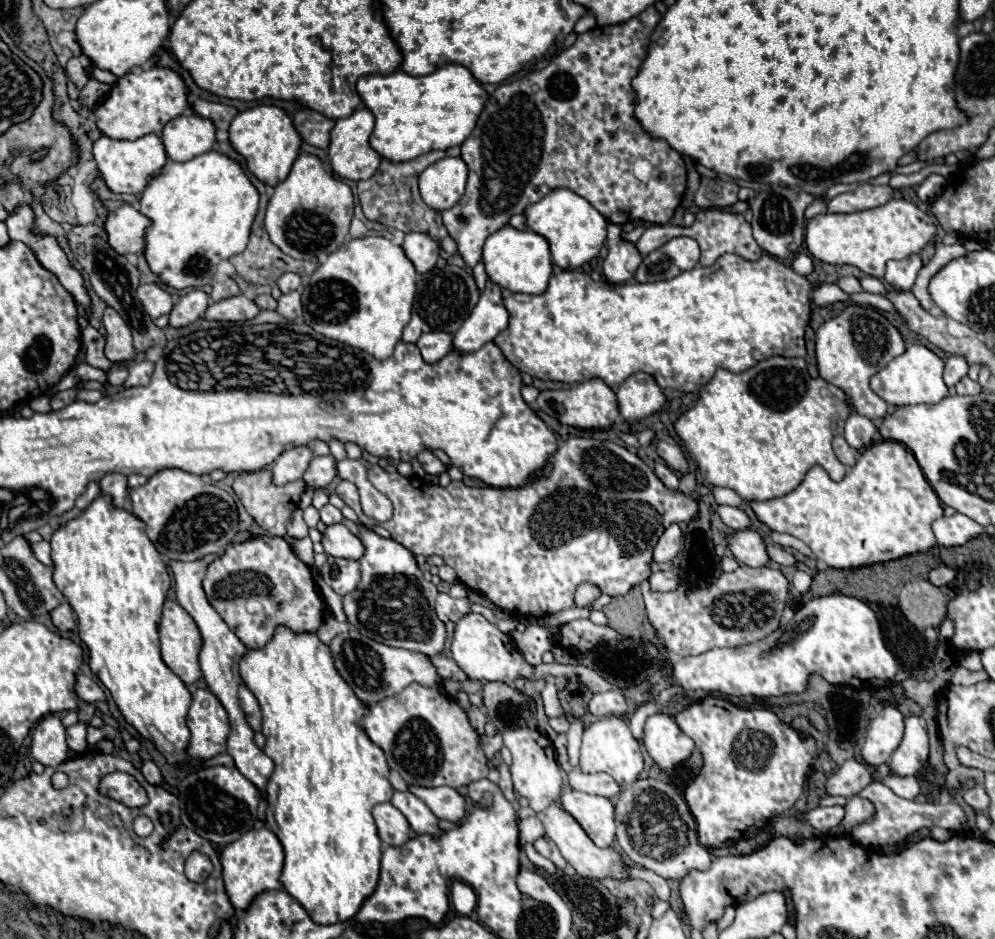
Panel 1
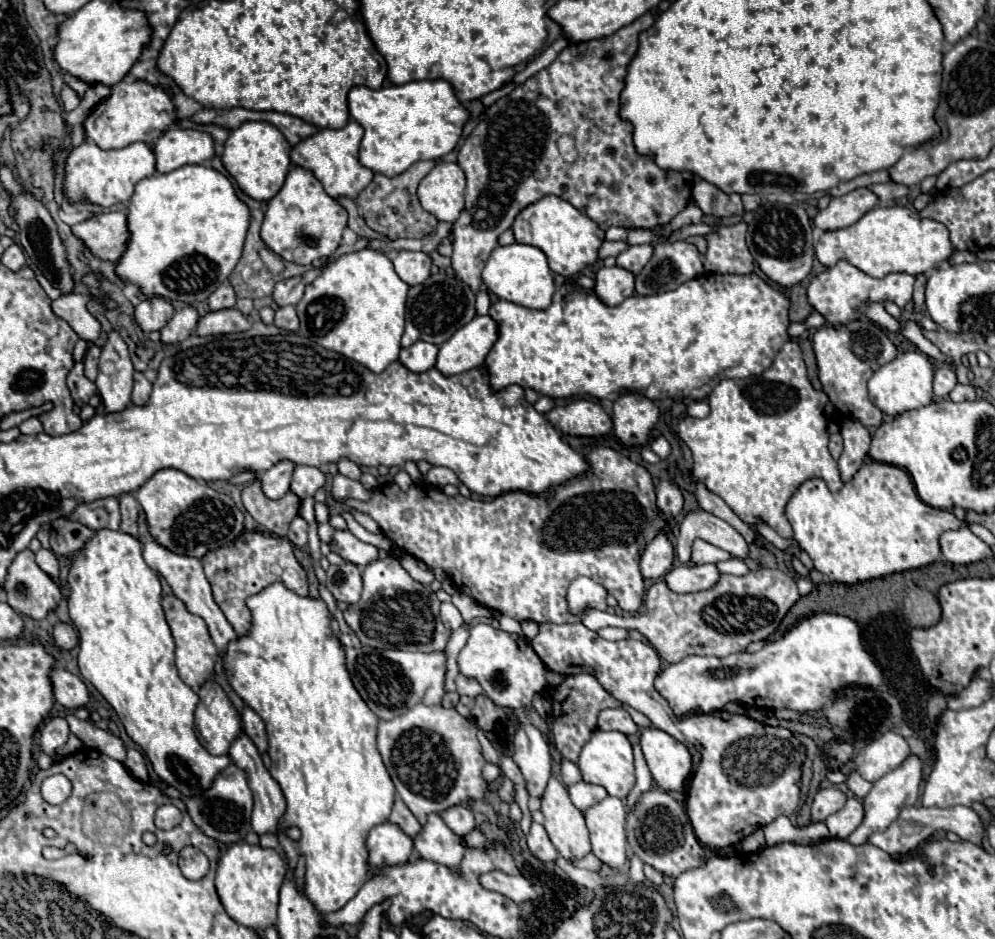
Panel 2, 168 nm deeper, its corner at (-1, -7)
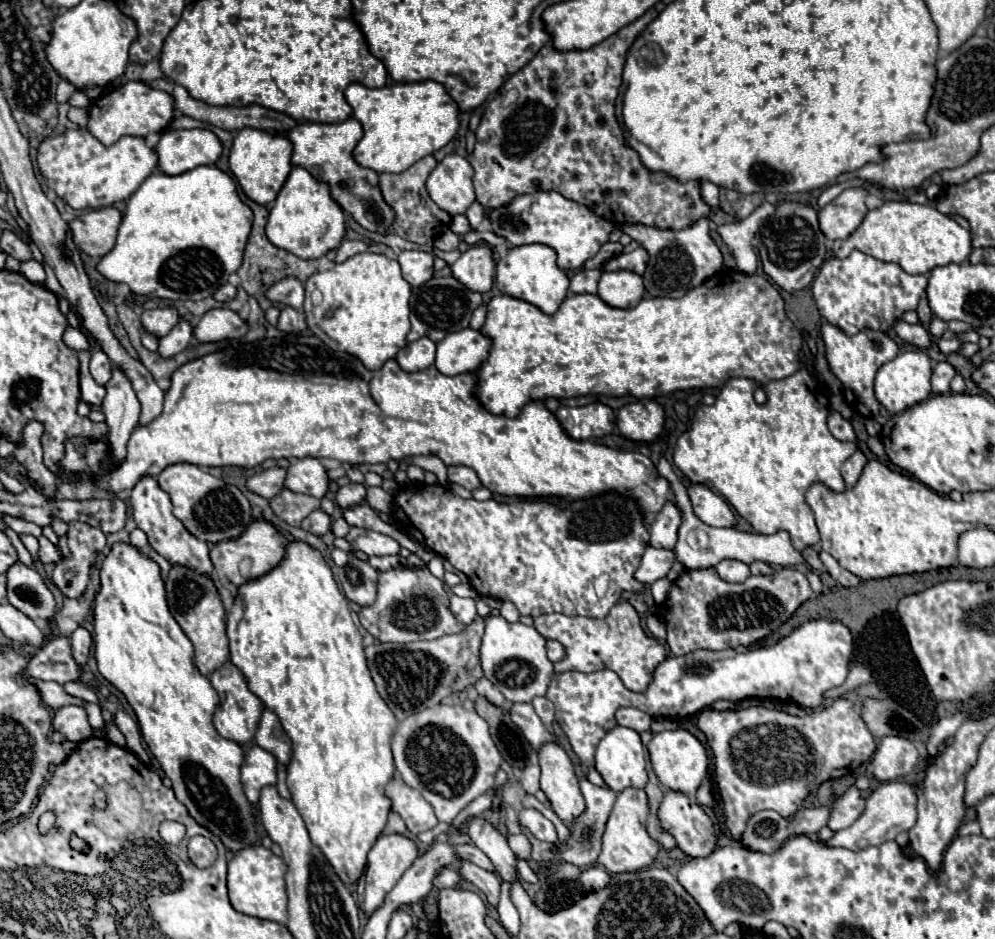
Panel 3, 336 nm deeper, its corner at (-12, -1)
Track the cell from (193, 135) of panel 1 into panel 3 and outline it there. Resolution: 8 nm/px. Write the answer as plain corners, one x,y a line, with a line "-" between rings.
205,128
167,130
155,152
159,156
159,168
175,176
197,164
215,164
221,156
221,142

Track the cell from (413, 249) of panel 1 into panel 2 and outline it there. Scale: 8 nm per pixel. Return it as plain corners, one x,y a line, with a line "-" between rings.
398,252
398,256
392,260
396,274
408,284
416,286
422,284
430,276
432,260
424,252

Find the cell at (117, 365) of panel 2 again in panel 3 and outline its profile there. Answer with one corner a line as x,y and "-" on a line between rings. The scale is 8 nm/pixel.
113,368
113,376
107,382
107,396
103,400
103,414
109,426
109,444
113,444
113,460
125,458
125,444
139,424
141,404
123,370

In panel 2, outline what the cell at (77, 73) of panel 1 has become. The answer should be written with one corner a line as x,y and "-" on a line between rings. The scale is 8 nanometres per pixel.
64,86
62,88
62,108
66,110
66,112
70,112
70,110
74,110
78,104
80,104
80,98
78,98
78,94
74,92
74,90
70,90
68,86

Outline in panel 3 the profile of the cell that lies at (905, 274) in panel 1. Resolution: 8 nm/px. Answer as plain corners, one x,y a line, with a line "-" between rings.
855,250
845,260
825,260
825,264
813,280
813,298
819,308
819,314
827,318
829,324
841,328
845,334
851,336
863,328
887,332
893,326
893,320
901,318
905,310
917,308
925,288
925,276
907,274
897,264
887,264

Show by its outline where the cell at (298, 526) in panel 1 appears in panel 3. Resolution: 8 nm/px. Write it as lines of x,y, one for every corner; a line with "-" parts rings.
313,510
313,512
303,520
301,528
307,530
307,532
311,532
311,534
315,534
315,536
323,536
323,534
327,534
329,528
331,528
331,518
329,518
325,512
321,512
321,510

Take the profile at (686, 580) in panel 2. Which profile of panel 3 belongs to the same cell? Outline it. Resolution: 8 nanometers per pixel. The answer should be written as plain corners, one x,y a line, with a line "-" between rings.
721,560
715,566
715,572
725,582
741,582
741,580
745,580
745,578
751,576
749,566
745,562
739,562
739,560

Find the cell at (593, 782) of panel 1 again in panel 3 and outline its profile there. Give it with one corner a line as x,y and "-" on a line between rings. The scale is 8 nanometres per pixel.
587,778
579,780
587,810
575,820
571,830
571,840
567,844
557,844
561,858
575,866
589,866
597,860
601,852
601,834
605,822
613,808
617,794
607,786
595,786

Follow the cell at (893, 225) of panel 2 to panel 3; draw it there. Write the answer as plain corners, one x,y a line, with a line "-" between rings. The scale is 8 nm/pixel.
889,200
871,210
849,238
833,242
833,254
837,258
847,258
853,250
861,250
883,262
899,264
909,274
925,274
937,266
965,262
973,248
969,228
963,228
951,216
937,212
935,206

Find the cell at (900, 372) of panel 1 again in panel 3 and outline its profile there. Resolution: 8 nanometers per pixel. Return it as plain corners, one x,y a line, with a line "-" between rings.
923,350
903,352
895,360
885,362
879,368
879,372
875,376
875,396
891,414
899,414
905,408
911,408
913,404
929,398
929,394
931,394
931,374
933,374
933,362

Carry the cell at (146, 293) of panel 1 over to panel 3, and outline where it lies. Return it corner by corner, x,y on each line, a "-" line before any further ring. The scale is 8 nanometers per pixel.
153,308
141,314
141,324
145,326
147,332
155,334
157,338
163,338
165,334
169,334
177,322
179,322
177,308

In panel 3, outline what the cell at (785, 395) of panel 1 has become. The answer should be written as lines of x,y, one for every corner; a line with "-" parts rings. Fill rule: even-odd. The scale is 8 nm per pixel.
801,350
801,368
799,368
795,374
787,376
787,378
771,380
771,382
767,382
767,384
759,384
759,382
755,382
755,380
751,380
751,378
729,378
729,380
725,382
725,386
721,388
721,394
717,396
717,400
715,400
713,406
699,406
699,408
697,408
691,428
677,440
677,446
675,446
675,452
673,452
675,466
677,466
691,482
695,482
695,484
709,484
711,488
715,488
715,490
717,490
721,496
725,496
727,502
755,528
755,532
759,532
759,534
777,534
777,532
781,532
781,530
789,532
791,544
793,544
793,548
795,548
797,552
803,552
807,546
815,546
815,544
819,542
819,532
817,532
813,514
809,512
809,508
807,508
807,504
805,504
805,492
807,492
807,488
809,488
813,482
823,482
823,484
827,484
831,490
843,492
843,490
845,490
845,480
843,480
843,476
841,476
841,466
843,466
843,462
857,450
857,444
853,444
853,442
839,442
837,438
833,438
833,434
831,434
829,428
827,428
829,408
827,408
825,402
819,400
817,392
805,384
805,378
815,378
813,372
811,372
811,360
809,360
809,356
807,356
805,350
-
757,388
763,388
763,390
765,390
765,394
767,394
767,402
765,402
765,404
757,404
757,402
755,402
753,394
755,394

